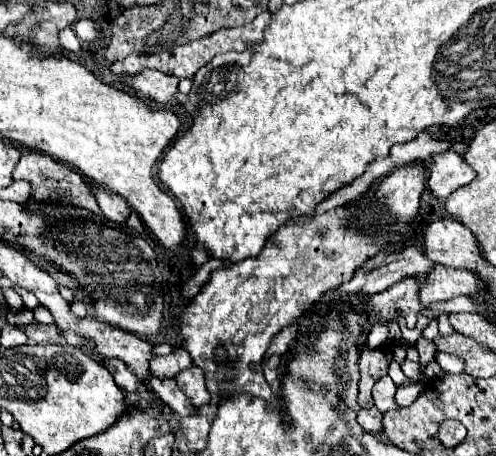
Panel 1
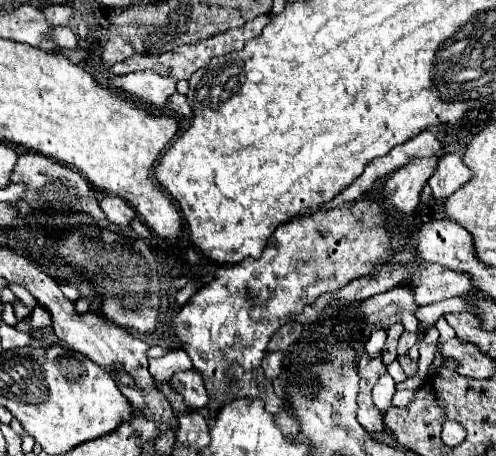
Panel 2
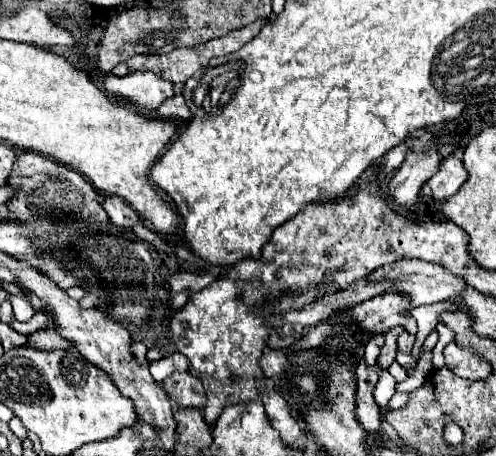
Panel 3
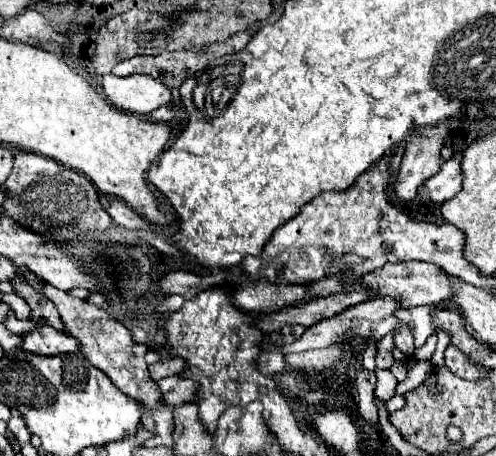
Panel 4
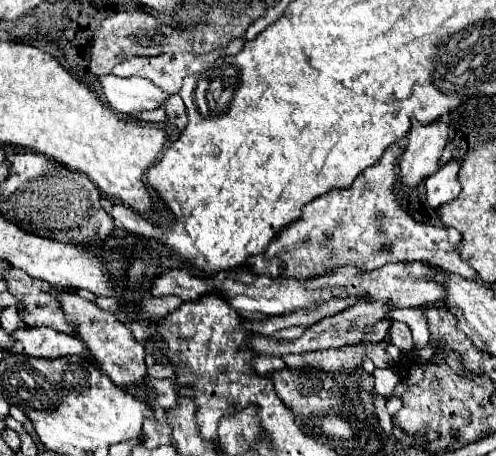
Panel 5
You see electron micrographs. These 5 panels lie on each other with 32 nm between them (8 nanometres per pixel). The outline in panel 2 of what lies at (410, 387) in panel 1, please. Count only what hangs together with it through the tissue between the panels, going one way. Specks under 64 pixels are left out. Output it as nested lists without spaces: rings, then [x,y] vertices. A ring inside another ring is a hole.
[[[398,390],[398,392],[394,394],[394,406],[396,406],[396,408],[408,406],[408,404],[414,400],[414,394],[416,394],[416,390]]]

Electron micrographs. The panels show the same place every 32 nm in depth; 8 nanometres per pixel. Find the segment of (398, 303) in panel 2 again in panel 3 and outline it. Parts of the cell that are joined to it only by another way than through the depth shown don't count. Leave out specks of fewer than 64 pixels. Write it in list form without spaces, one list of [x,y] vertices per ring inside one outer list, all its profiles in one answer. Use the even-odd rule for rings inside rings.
[[[386,292],[356,304],[350,314],[362,332],[378,334],[388,332],[392,326],[401,325],[410,334],[416,334],[417,324],[410,316],[410,310],[412,304],[406,292]]]

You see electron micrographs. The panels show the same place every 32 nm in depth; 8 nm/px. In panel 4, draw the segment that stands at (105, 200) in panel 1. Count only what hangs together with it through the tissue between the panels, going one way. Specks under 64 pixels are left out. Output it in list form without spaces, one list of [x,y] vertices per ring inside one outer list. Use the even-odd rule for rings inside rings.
[[[110,198],[106,212],[110,214],[112,222],[118,224],[118,226],[124,226],[124,228],[130,228],[130,230],[136,230],[136,228],[150,230],[148,222],[144,222],[136,212],[118,198]]]

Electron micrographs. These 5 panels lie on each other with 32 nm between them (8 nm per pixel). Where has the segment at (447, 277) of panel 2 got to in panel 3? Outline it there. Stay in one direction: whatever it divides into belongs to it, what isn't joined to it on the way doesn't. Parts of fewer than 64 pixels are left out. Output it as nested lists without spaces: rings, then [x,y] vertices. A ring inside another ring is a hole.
[[[398,260],[394,264],[384,264],[384,266],[376,268],[368,278],[370,280],[380,280],[380,278],[392,280],[394,282],[392,290],[408,292],[412,298],[412,306],[434,304],[434,302],[458,298],[460,292],[468,286],[468,282],[462,276],[452,274],[446,268],[440,268],[440,264],[432,264],[432,262],[424,262],[424,260]]]

